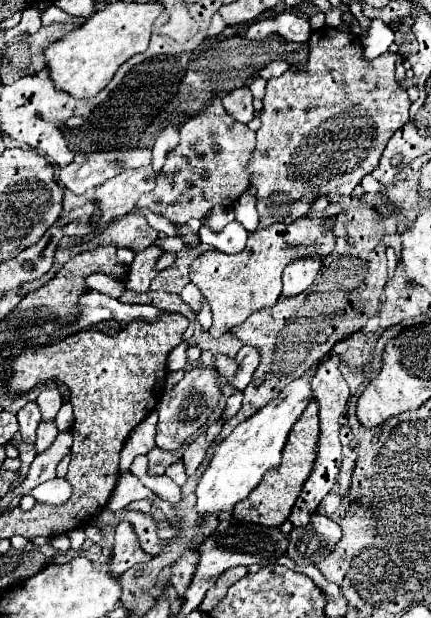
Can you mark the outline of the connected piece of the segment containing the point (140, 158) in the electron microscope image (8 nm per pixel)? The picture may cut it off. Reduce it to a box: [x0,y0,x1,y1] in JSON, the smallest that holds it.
[60,149,152,193]

